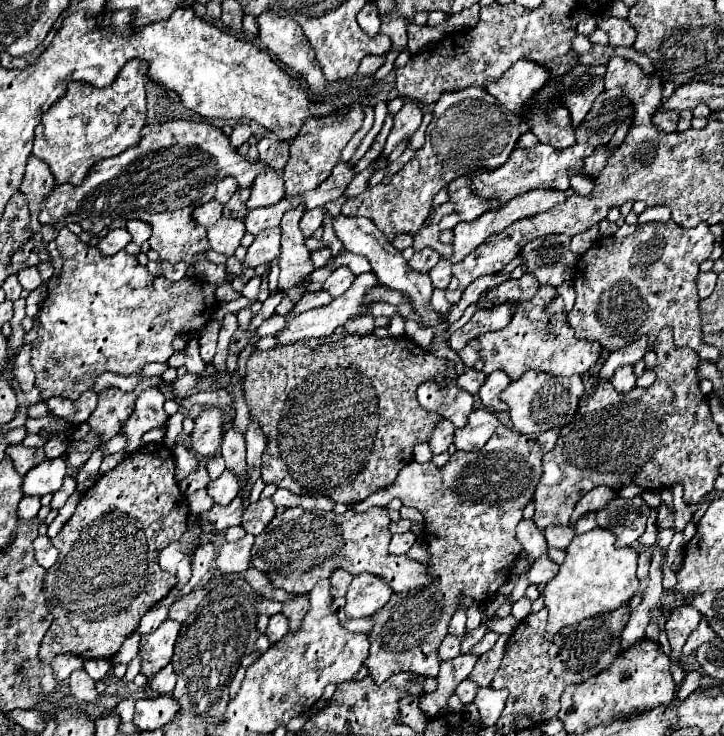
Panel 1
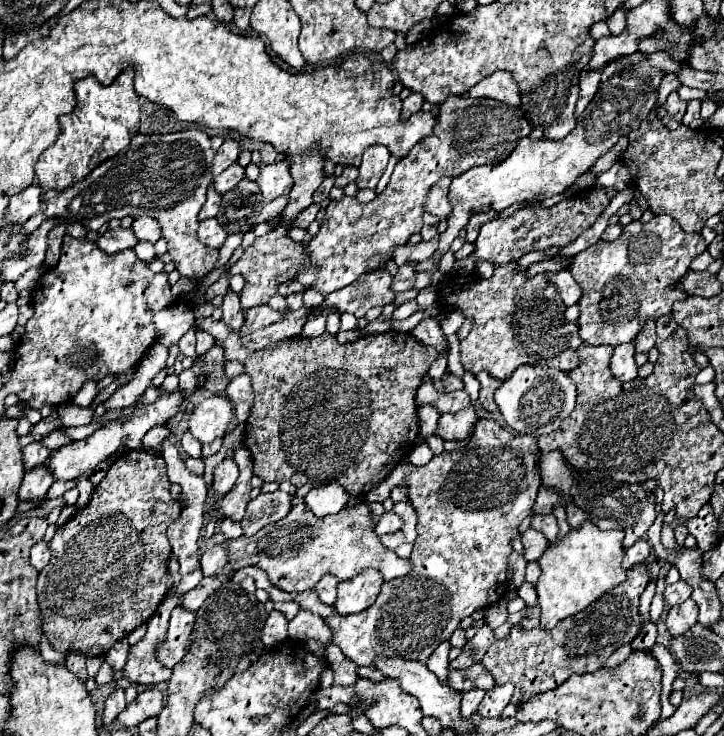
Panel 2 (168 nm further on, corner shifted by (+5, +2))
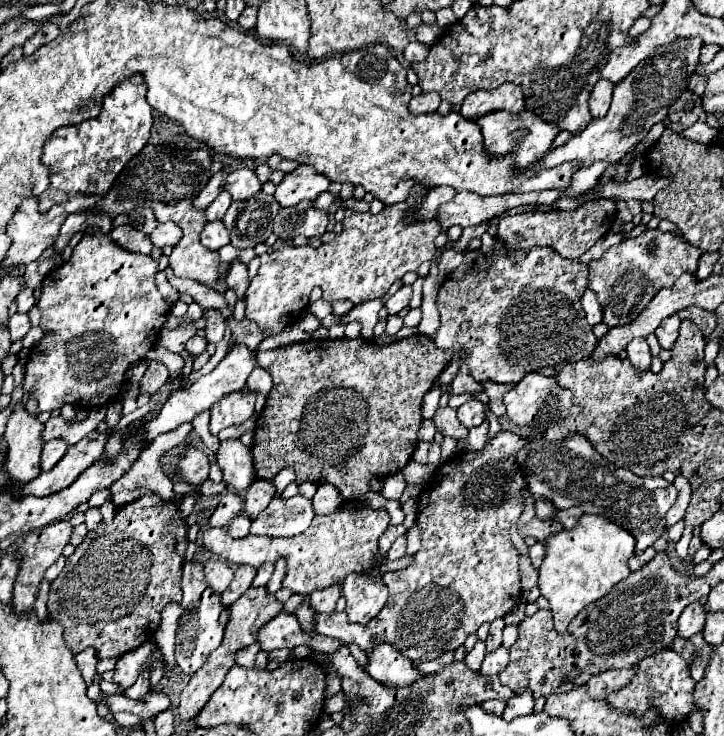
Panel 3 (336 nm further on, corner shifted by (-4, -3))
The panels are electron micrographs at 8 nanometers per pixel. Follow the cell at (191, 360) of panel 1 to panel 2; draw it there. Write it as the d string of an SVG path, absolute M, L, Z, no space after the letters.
M190 328L190 330L180 338L180 342L178 342L180 352L182 352L184 356L196 358L198 354L196 354L196 350L194 350L194 344L196 344L196 328Z

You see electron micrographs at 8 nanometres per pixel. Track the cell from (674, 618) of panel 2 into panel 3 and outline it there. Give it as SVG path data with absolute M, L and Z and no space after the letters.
M695 601L691 605L687 605L683 609L683 615L679 617L679 623L677 623L677 631L679 631L679 637L691 637L695 633L701 633L703 625L705 625L705 607Z

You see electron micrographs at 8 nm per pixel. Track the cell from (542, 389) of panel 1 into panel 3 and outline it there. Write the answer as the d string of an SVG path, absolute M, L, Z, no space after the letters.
M529 373L515 387L511 387L505 393L503 403L507 407L507 417L515 425L519 425L519 427L527 425L527 427L531 427L533 431L537 431L541 435L541 433L545 433L547 427L559 423L561 419L565 419L569 415L571 391L559 387L555 377L545 377L545 375L539 375L539 373Z

